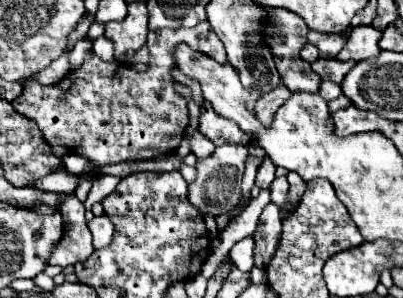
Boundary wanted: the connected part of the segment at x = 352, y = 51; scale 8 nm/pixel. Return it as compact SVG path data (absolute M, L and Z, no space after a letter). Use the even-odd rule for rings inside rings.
M357 26L351 30L349 40L337 58L343 62L347 62L347 60L359 62L359 60L375 58L381 52L381 48L377 44L379 38L381 38L381 32L375 30L373 26Z

